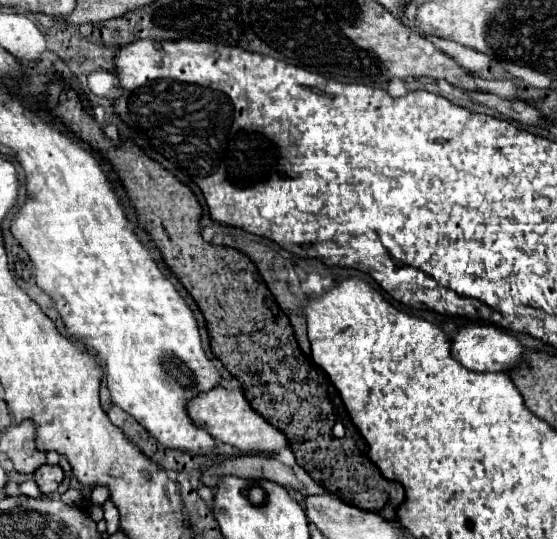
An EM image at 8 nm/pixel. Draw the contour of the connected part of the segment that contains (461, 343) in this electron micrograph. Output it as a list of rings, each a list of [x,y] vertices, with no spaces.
[[[470,322],[460,326],[454,336],[450,334],[450,342],[452,342],[450,350],[452,356],[462,366],[474,372],[510,372],[510,368],[520,360],[524,352],[524,348],[512,334],[496,328],[494,324],[482,324],[482,322]]]

